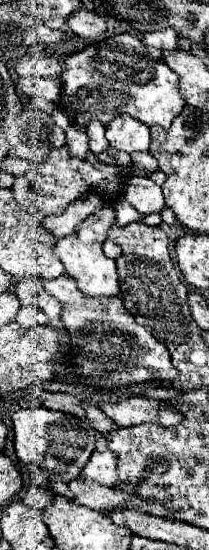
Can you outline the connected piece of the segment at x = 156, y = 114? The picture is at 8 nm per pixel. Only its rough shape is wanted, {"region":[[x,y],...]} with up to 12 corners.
{"region":[[121,33],[59,61],[59,105],[169,129],[179,77]]}

